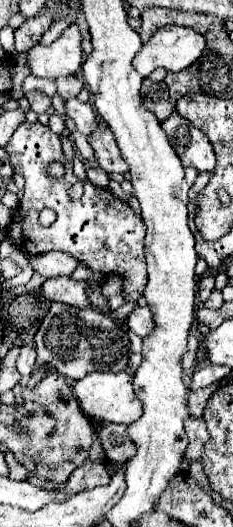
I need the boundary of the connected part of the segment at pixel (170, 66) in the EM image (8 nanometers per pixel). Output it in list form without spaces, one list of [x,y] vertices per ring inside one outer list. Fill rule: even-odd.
[[[163,26],[147,42],[133,60],[135,70],[145,78],[155,68],[179,72],[189,68],[205,50],[205,38],[183,26]]]

